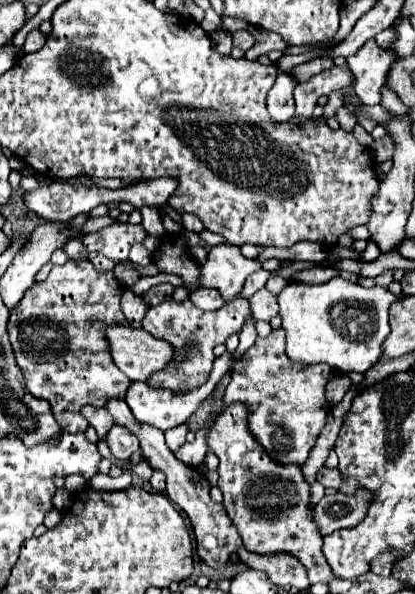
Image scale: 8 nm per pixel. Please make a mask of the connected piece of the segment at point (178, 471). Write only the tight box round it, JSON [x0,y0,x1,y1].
[105,398,243,568]

